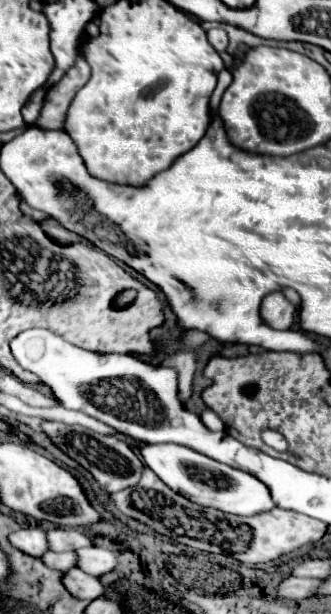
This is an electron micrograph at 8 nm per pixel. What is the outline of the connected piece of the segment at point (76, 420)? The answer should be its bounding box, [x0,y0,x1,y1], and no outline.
[35,406,116,435]

